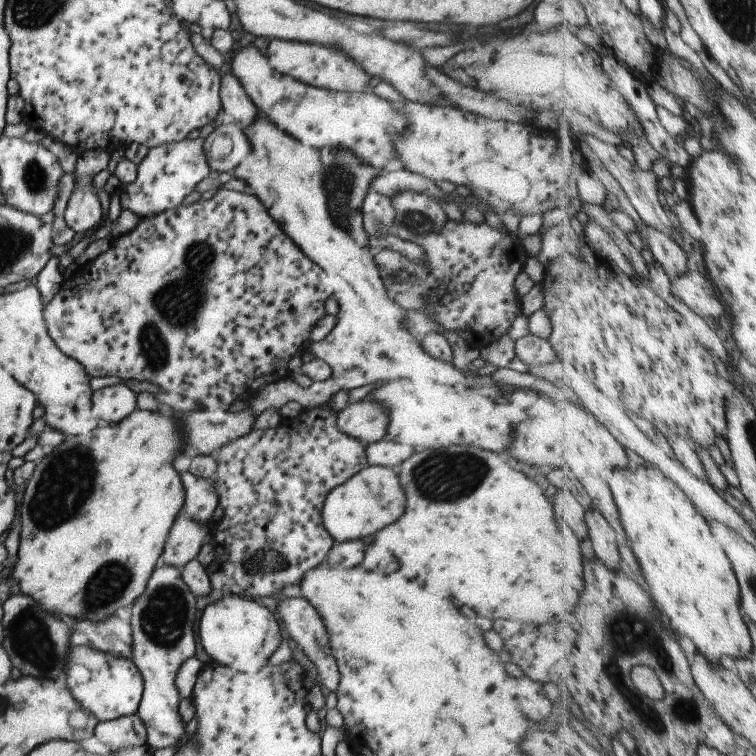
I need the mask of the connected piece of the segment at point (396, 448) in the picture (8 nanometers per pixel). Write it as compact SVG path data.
M387 437L366 445L368 465L398 468L408 456L412 456L417 449L398 443Z

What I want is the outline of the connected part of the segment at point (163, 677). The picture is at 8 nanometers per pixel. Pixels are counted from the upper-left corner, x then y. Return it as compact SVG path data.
M164 564L152 574L143 593L132 602L132 662L144 680L144 694L136 714L146 726L146 745L153 751L178 747L178 740L186 740L186 724L178 712L181 701L176 689L176 674L180 666L196 654L194 632L201 614L197 598L182 580L180 567Z

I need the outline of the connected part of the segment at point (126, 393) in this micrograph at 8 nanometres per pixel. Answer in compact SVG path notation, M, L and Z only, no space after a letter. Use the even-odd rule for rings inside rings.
M126 384L113 385L92 393L92 408L99 424L116 424L136 410L137 394Z

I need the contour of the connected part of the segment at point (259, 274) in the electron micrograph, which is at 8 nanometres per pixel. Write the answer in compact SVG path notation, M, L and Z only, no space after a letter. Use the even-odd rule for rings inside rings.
M222 188L209 199L200 200L189 206L171 208L148 220L141 219L134 229L127 234L114 237L111 247L100 254L94 262L83 265L77 274L68 282L62 283L62 288L44 308L44 322L50 338L66 356L77 360L91 378L122 378L126 382L151 382L174 396L186 396L190 384L210 384L212 386L212 410L228 410L228 407L238 399L249 401L254 398L263 386L272 382L288 384L291 370L288 367L295 354L301 354L311 343L310 334L328 314L325 302L334 296L333 286L329 276L317 264L314 264L302 249L284 232L283 228L268 214L268 209L247 190L239 192Z

